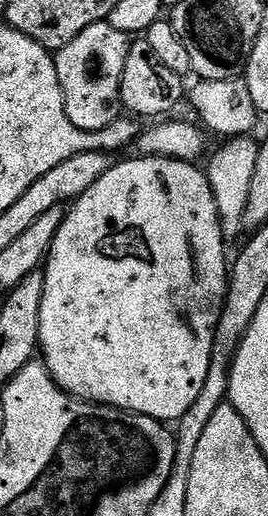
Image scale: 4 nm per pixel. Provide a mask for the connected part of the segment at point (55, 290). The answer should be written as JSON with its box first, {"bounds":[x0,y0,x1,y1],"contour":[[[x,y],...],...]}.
{"bounds":[39,167,229,422],"contour":[[[112,167],[66,211],[65,221],[49,247],[43,265],[45,289],[39,314],[39,352],[42,357],[45,355],[43,363],[53,381],[70,396],[162,422],[176,422],[191,410],[199,390],[203,390],[203,382],[207,382],[213,353],[209,332],[217,329],[229,280],[217,280],[217,272],[213,272],[213,284],[209,280],[193,280],[189,268],[185,272],[169,272],[169,268],[177,268],[173,260],[157,264],[157,260],[145,256],[137,264],[137,252],[133,256],[129,252],[133,248],[125,240],[117,240],[117,172]]]}

